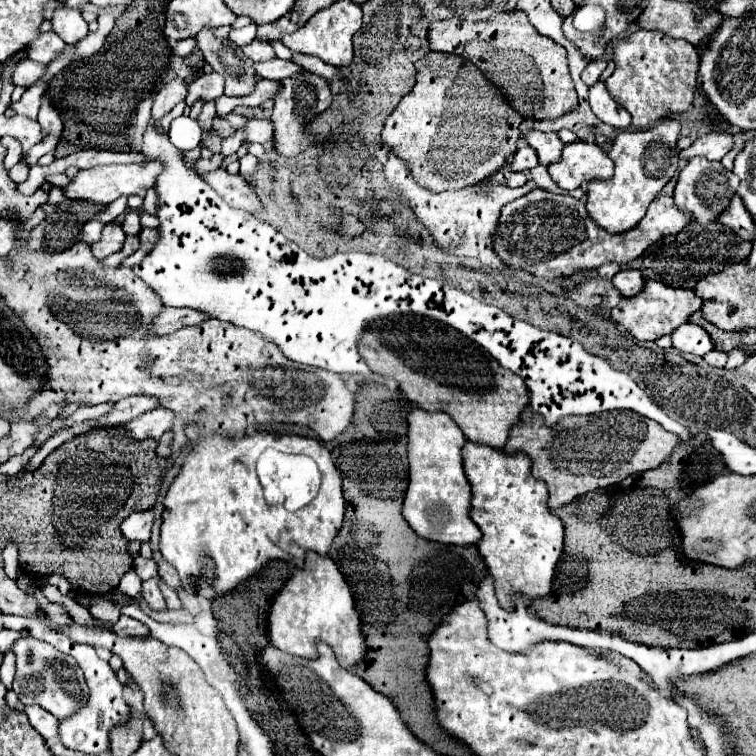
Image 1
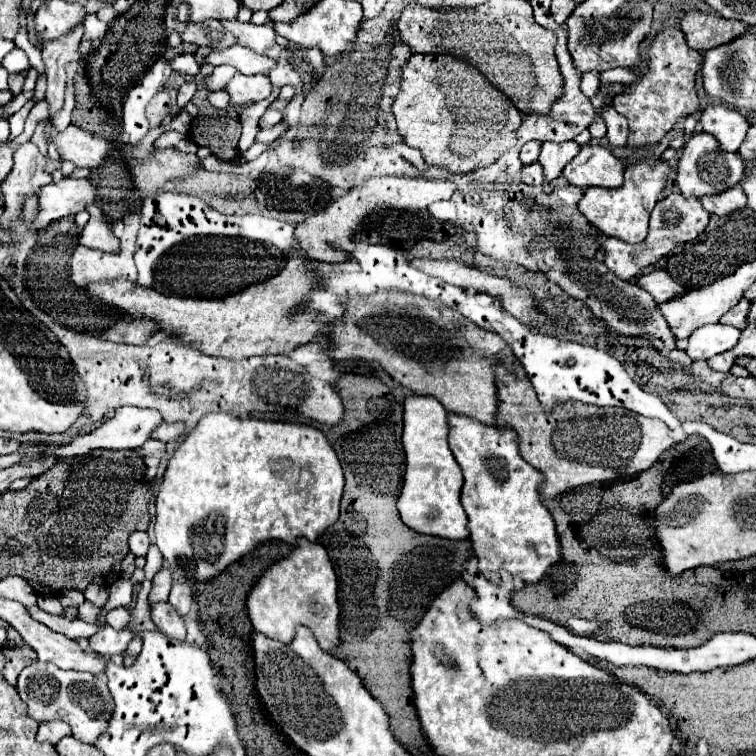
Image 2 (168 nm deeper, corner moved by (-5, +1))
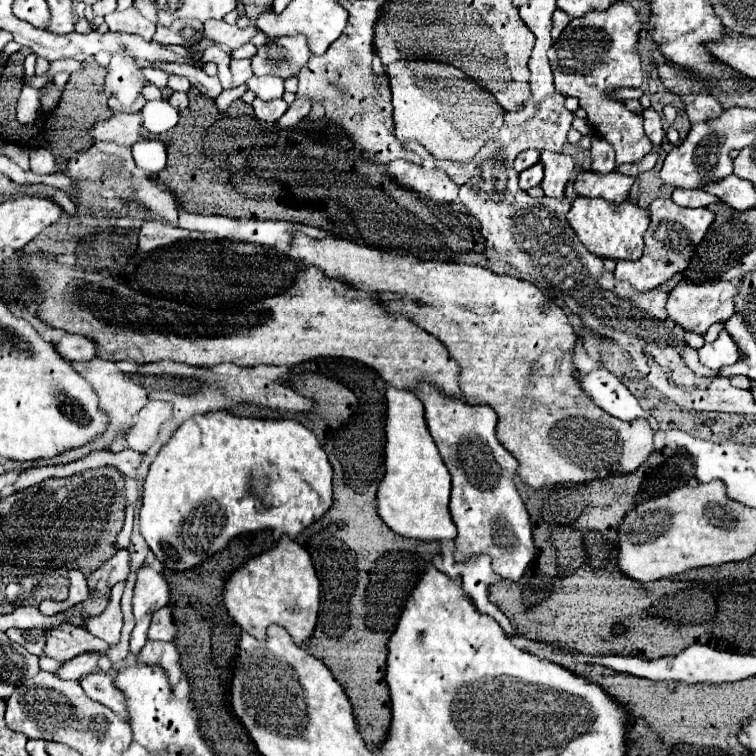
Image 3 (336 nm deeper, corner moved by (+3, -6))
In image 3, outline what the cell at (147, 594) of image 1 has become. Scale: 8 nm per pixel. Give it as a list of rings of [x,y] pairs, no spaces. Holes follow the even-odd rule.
[[[148,640],[144,648],[138,654],[140,662],[162,666],[168,672],[170,684],[174,686],[182,674],[180,666],[180,652],[174,642],[160,642],[160,640]]]

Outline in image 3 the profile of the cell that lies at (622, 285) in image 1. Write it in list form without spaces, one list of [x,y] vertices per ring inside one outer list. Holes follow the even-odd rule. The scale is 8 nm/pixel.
[[[712,282],[712,284],[676,284],[670,292],[668,292],[668,300],[666,300],[666,312],[668,318],[672,318],[674,322],[678,322],[680,326],[688,328],[688,330],[696,330],[700,334],[704,334],[710,324],[714,322],[724,322],[734,314],[734,298],[736,298],[738,286],[732,282]]]

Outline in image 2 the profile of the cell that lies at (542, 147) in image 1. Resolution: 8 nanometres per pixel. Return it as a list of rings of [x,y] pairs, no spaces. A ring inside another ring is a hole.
[[[546,141],[542,143],[542,153],[538,157],[540,165],[544,167],[546,181],[554,181],[556,177],[562,175],[562,169],[580,153],[580,145],[574,141],[564,141],[564,143],[552,143]]]

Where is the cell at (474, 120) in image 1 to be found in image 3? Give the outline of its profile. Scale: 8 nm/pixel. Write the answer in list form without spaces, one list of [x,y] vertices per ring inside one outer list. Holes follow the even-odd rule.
[[[400,60],[388,64],[386,74],[392,88],[396,138],[400,142],[416,140],[436,160],[468,162],[502,128],[504,108],[488,90],[454,66],[428,60]]]

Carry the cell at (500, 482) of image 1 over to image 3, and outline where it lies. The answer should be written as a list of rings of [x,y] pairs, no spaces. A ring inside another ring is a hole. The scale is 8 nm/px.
[[[420,384],[416,396],[424,402],[426,424],[452,474],[450,514],[458,528],[454,556],[468,560],[472,554],[488,554],[498,576],[518,582],[534,562],[536,546],[532,540],[530,514],[516,490],[518,464],[496,438],[498,418],[494,410],[448,398],[430,384]]]

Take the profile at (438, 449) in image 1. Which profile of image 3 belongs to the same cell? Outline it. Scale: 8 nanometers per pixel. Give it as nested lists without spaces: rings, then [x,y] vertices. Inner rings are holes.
[[[388,386],[388,414],[386,414],[386,474],[378,486],[378,514],[380,518],[400,536],[416,538],[416,540],[454,540],[456,524],[450,516],[450,472],[444,466],[438,448],[428,432],[428,424],[424,418],[424,404],[418,400],[414,392],[398,390]]]

